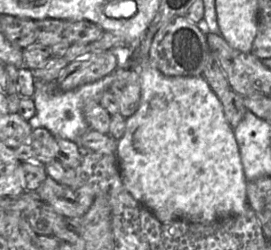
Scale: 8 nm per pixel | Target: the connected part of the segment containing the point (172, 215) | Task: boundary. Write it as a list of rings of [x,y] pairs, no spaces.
[[[149,55],[147,62],[136,62],[134,65],[127,66],[136,68],[140,75],[141,97],[135,113],[126,118],[123,136],[116,140],[115,155],[117,165],[126,190],[160,221],[183,219],[194,223],[211,223],[226,216],[243,213],[248,207],[246,196],[247,181],[243,173],[239,148],[233,134],[233,128],[225,119],[222,104],[205,78],[202,75],[166,76],[149,63]]]

